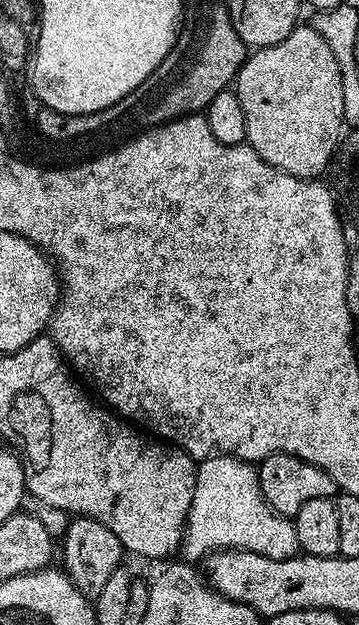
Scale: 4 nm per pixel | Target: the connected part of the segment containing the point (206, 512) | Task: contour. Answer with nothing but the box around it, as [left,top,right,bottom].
[183,456,298,560]

